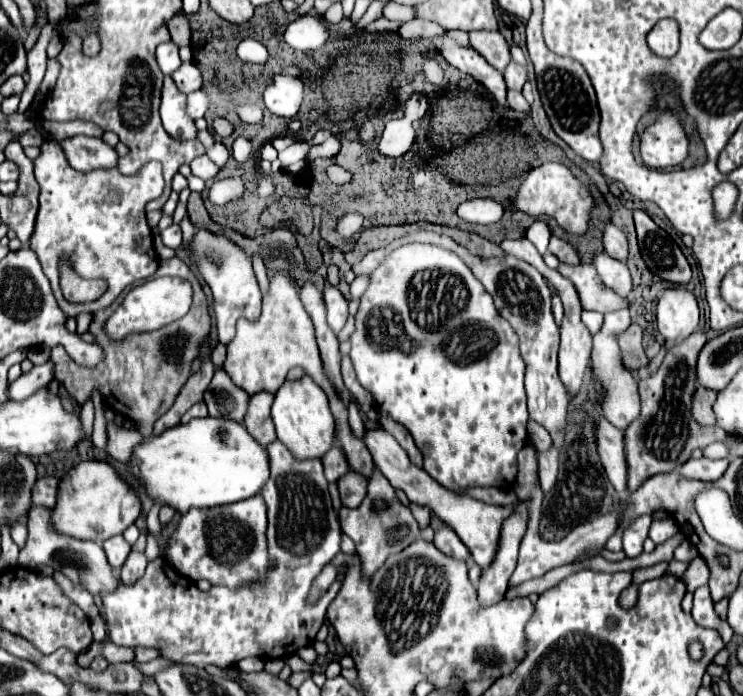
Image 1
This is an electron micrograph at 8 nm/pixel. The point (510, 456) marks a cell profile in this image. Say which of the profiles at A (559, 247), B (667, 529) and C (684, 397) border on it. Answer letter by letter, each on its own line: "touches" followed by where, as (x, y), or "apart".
A: apart
B: apart
C: apart

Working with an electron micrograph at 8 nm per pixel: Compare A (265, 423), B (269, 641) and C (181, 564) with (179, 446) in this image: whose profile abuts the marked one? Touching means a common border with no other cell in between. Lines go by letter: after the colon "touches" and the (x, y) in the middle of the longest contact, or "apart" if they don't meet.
A: touches (251, 436)
B: touches (268, 469)
C: touches (219, 505)

